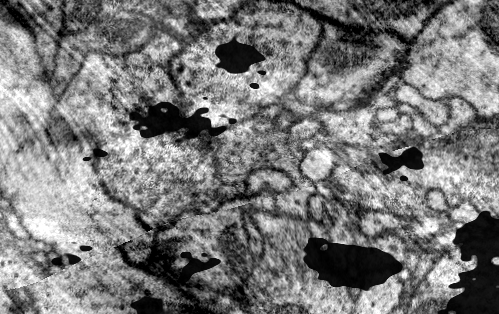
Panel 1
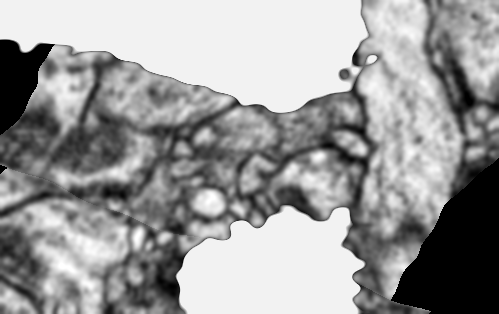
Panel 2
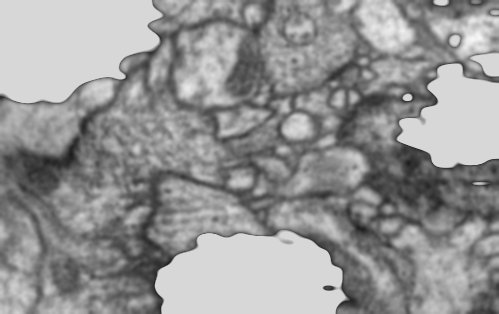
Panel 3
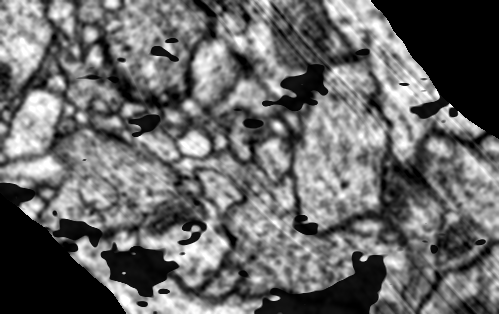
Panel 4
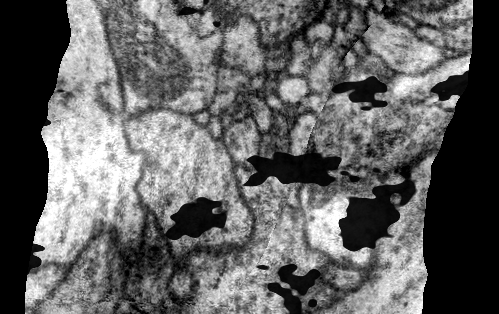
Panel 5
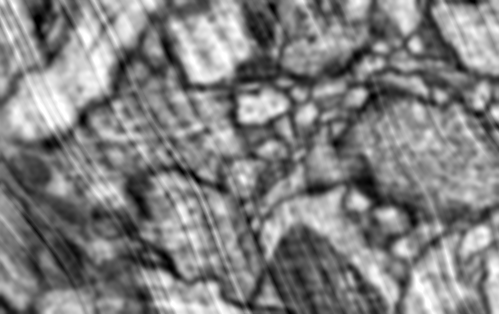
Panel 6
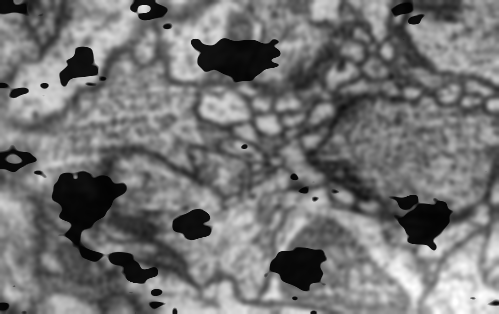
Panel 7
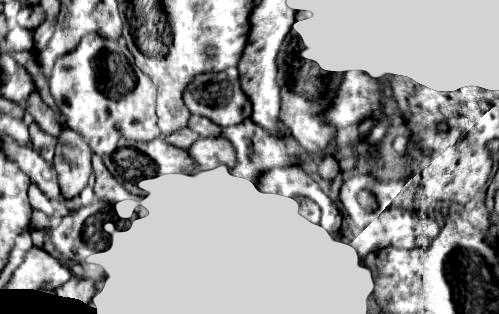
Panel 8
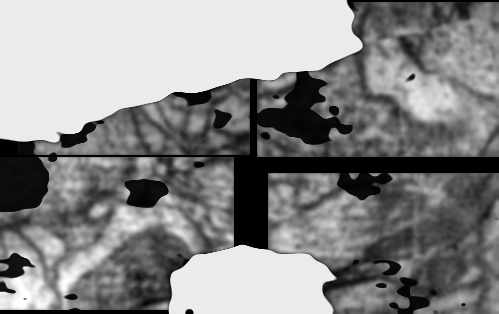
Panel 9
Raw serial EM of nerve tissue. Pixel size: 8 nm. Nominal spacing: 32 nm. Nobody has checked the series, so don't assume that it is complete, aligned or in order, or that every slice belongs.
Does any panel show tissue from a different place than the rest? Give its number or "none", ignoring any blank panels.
8

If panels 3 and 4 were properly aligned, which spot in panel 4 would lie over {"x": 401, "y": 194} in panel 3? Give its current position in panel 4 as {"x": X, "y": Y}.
{"x": 199, "y": 7}

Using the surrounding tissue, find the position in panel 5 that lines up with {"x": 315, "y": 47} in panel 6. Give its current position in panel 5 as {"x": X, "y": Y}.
{"x": 348, "y": 135}

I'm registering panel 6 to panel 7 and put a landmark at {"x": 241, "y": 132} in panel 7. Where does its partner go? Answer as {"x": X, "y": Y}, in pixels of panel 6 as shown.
{"x": 277, "y": 127}

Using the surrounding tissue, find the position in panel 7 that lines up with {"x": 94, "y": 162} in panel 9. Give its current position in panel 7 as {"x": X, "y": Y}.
{"x": 346, "y": 157}

